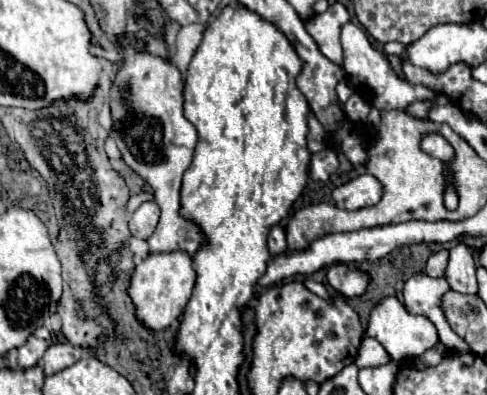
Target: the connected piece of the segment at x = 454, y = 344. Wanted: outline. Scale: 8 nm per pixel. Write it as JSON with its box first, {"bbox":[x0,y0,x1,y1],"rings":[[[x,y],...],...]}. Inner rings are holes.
{"bbox":[404,275,470,353],"rings":[[[414,275],[404,285],[404,305],[410,313],[426,315],[438,329],[440,343],[444,343],[448,349],[468,353],[470,347],[448,327],[448,319],[444,319],[444,307],[440,307],[440,299],[444,297],[444,291],[450,291],[448,281],[444,277],[432,279],[428,275]]]}

